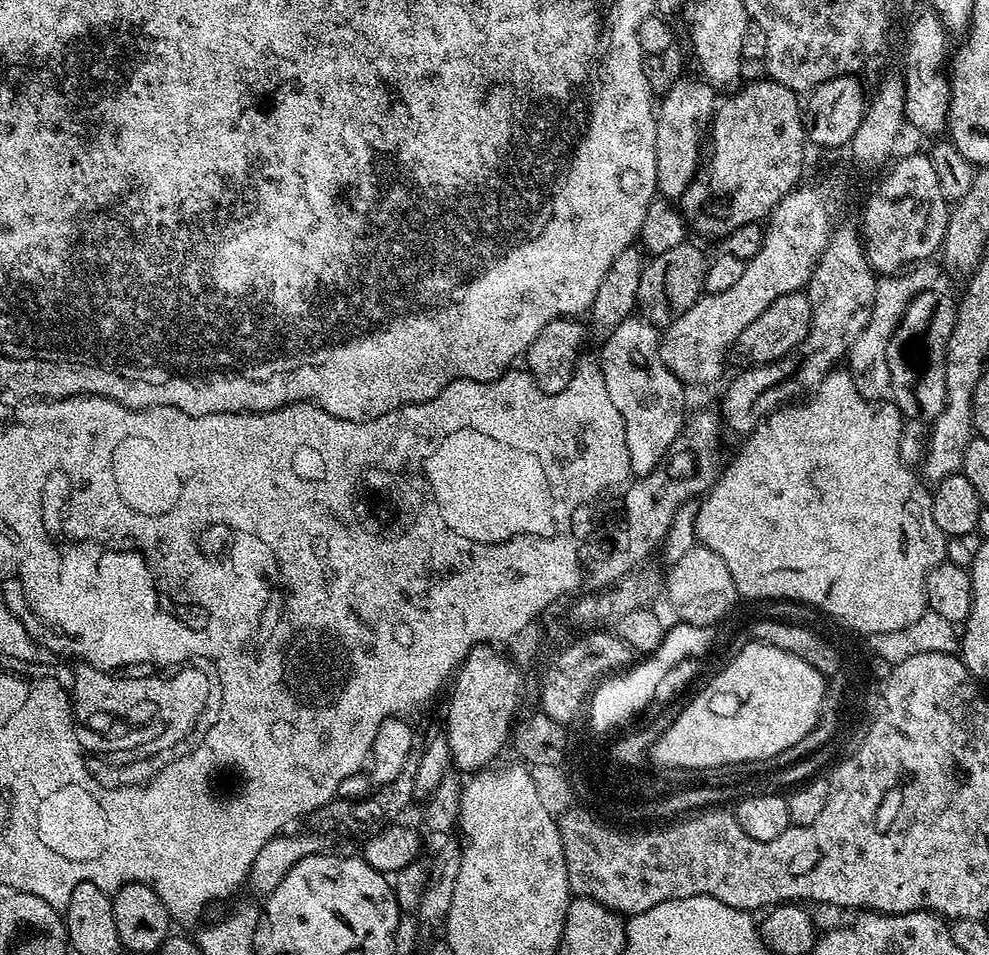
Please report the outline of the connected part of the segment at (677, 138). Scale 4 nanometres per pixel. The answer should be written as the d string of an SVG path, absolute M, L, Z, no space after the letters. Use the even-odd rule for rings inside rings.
M673 79L668 91L663 93L656 112L656 190L663 199L676 202L693 187L692 179L696 176L696 163L700 160L700 134L709 127L718 107L717 89L707 80Z

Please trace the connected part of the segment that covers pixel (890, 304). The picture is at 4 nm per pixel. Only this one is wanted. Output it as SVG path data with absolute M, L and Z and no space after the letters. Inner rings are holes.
M920 262L907 270L901 270L895 274L884 274L877 279L874 302L868 321L862 334L858 334L858 338L846 353L847 371L856 377L856 388L867 400L879 401L889 395L888 347L890 338L896 333L896 327L900 325L902 314L910 306L912 299L920 292L929 291L935 285L932 284L935 280L936 268L932 262Z

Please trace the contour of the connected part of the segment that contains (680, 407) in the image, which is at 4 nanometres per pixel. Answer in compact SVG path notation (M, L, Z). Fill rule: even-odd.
M633 314L612 332L607 333L604 349L598 355L606 378L606 390L626 426L626 446L630 450L632 476L639 478L660 466L661 460L684 428L685 385L671 372L660 357L661 333L657 325Z

